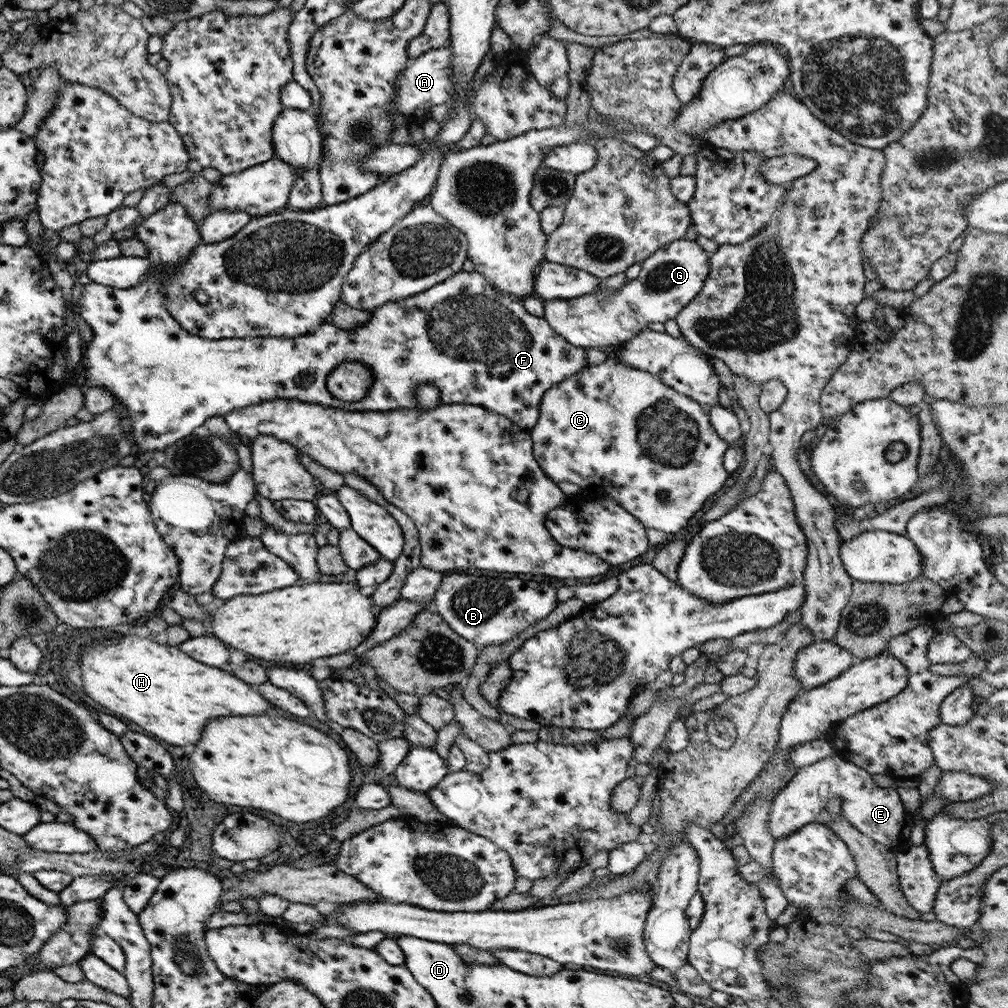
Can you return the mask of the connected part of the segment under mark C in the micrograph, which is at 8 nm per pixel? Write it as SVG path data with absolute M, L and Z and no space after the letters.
M608 356L601 364L583 367L575 375L569 376L562 382L550 386L541 397L538 404L538 419L528 431L529 438L532 440L532 455L537 461L543 474L557 484L558 482L572 482L585 493L593 493L606 496L621 505L625 512L629 512L639 520L644 527L655 528L666 534L674 533L687 524L687 520L703 508L705 500L711 498L717 490L723 488L727 480L728 472L723 468L722 458L728 449L728 444L716 435L711 423L709 422L707 407L691 400L688 396L678 394L675 390L668 388L654 375L643 370L635 370L630 366L621 364L614 358Z

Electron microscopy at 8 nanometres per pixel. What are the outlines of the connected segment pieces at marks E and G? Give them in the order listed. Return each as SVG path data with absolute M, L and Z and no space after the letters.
M836 753L798 768L786 786L774 796L766 820L774 842L790 835L804 824L813 822L818 812L834 798L841 802L840 812L844 819L875 843L887 846L895 854L910 846L912 819L903 808L897 788L879 788L873 782L872 775L852 762L839 758Z
M681 239L665 244L657 252L649 255L640 264L638 276L626 280L617 289L606 289L599 284L596 291L574 299L557 299L543 301L545 322L562 338L579 348L595 348L600 346L620 346L628 338L647 329L649 322L665 322L674 316L701 290L704 280L709 274L709 255L695 241Z

